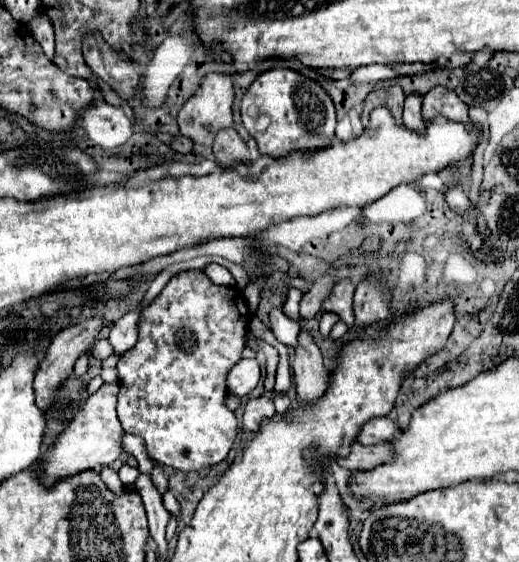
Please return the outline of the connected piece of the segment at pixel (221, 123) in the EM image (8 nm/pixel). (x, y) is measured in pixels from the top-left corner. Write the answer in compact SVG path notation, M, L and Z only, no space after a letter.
M209 73L203 83L201 89L195 97L191 97L179 111L177 121L179 121L179 131L181 135L189 137L193 143L201 143L201 145L213 145L213 137L219 129L227 129L233 125L233 83L229 75L219 75L219 73Z

